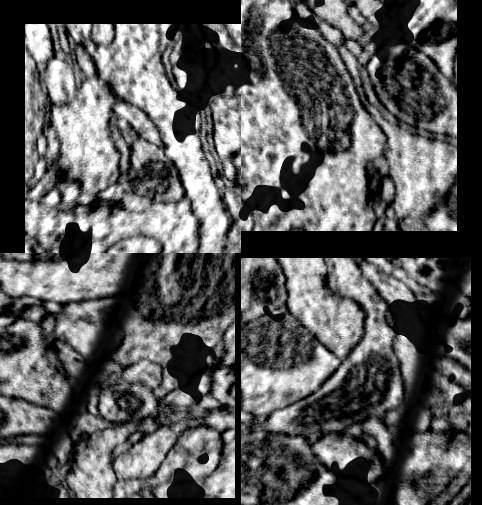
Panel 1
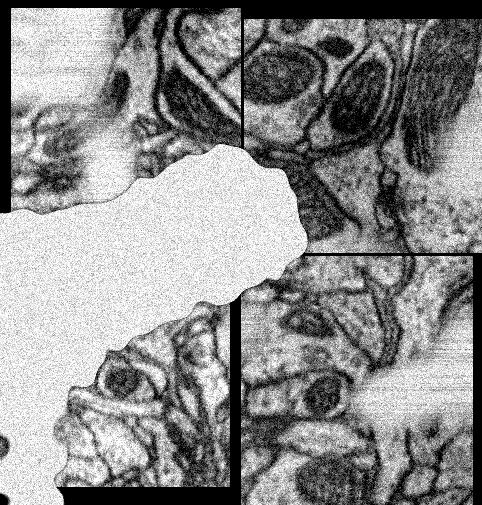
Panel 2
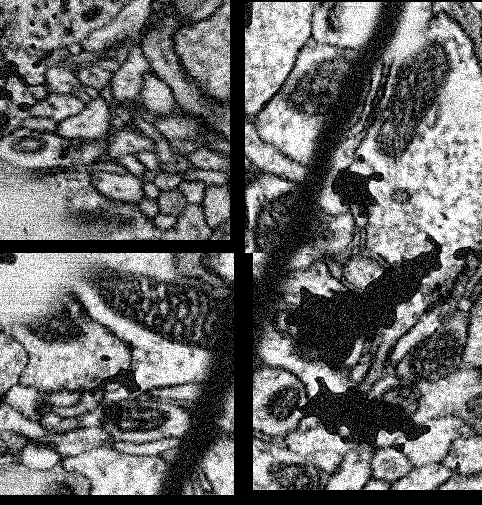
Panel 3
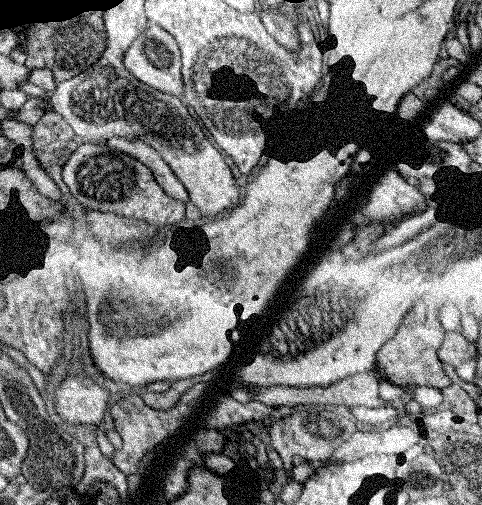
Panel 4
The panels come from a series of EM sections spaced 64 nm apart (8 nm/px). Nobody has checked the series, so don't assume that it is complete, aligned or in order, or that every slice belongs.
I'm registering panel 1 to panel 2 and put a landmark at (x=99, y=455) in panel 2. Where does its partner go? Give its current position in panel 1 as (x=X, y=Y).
(x=162, y=477)

